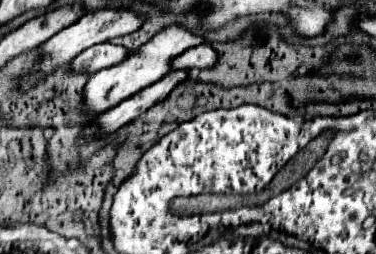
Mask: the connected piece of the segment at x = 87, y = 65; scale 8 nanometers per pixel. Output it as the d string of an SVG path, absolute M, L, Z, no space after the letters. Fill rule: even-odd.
M99 43L89 47L87 51L81 51L73 61L71 69L73 71L85 71L85 73L97 73L103 67L113 67L115 63L121 63L129 51L121 45L111 45L111 43Z

